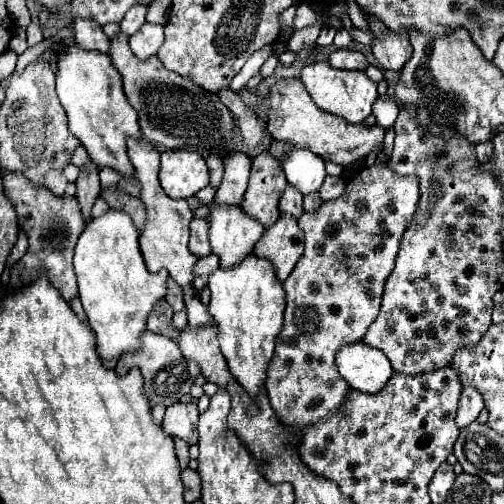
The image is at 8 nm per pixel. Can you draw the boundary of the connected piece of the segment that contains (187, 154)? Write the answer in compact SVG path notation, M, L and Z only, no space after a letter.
M170 150L160 156L160 184L170 198L190 198L210 184L208 168L198 152Z

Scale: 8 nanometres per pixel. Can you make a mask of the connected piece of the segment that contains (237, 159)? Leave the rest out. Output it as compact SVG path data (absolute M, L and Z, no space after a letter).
M226 154L224 156L224 178L216 192L220 204L242 204L244 190L250 176L250 158L246 154Z

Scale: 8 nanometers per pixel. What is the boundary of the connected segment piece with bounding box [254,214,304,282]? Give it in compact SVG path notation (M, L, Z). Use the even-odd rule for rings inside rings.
M280 214L276 224L264 230L262 238L256 242L254 254L268 258L278 274L278 280L286 280L294 270L296 262L304 252L304 234L300 232L296 218L292 214Z

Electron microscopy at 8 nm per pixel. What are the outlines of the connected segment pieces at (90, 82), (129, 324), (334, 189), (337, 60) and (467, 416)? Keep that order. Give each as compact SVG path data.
M72 42L60 54L56 64L56 94L68 116L70 132L90 154L92 162L110 166L124 176L132 176L132 164L126 154L126 138L140 138L140 126L136 122L136 110L126 102L122 92L122 80L110 62L108 54L92 52Z
M110 208L104 216L86 224L76 250L74 270L78 276L78 294L96 334L96 352L102 360L132 352L146 330L146 318L152 306L166 296L166 272L152 274L144 266L138 250L138 230L128 214Z
M326 176L324 184L318 190L318 194L320 194L322 200L334 200L340 194L344 194L344 186L346 186L344 178L340 178L340 176Z
M336 50L330 54L330 66L332 68L344 68L344 70L364 70L368 66L364 54L354 50Z
M464 386L462 394L460 394L460 402L458 402L456 426L458 428L466 428L472 420L478 418L482 408L484 408L484 402L482 402L480 392L476 392L474 386Z

